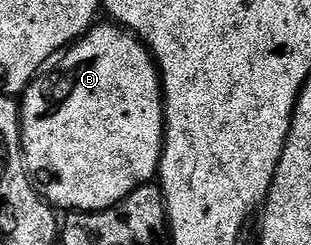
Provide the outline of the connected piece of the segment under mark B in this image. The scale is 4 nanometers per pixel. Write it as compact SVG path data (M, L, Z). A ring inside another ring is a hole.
M96 22L90 31L86 31L83 36L66 48L58 56L54 66L40 71L21 96L23 160L27 166L27 174L30 175L31 181L35 184L39 194L52 207L56 209L64 207L64 212L67 213L104 211L110 207L115 207L122 199L129 197L129 193L133 193L139 187L144 187L146 183L152 182L158 176L159 162L163 156L163 80L159 78L159 68L155 66L155 59L147 50L146 43L139 36L132 35L126 27L118 26L114 22L103 22Z

